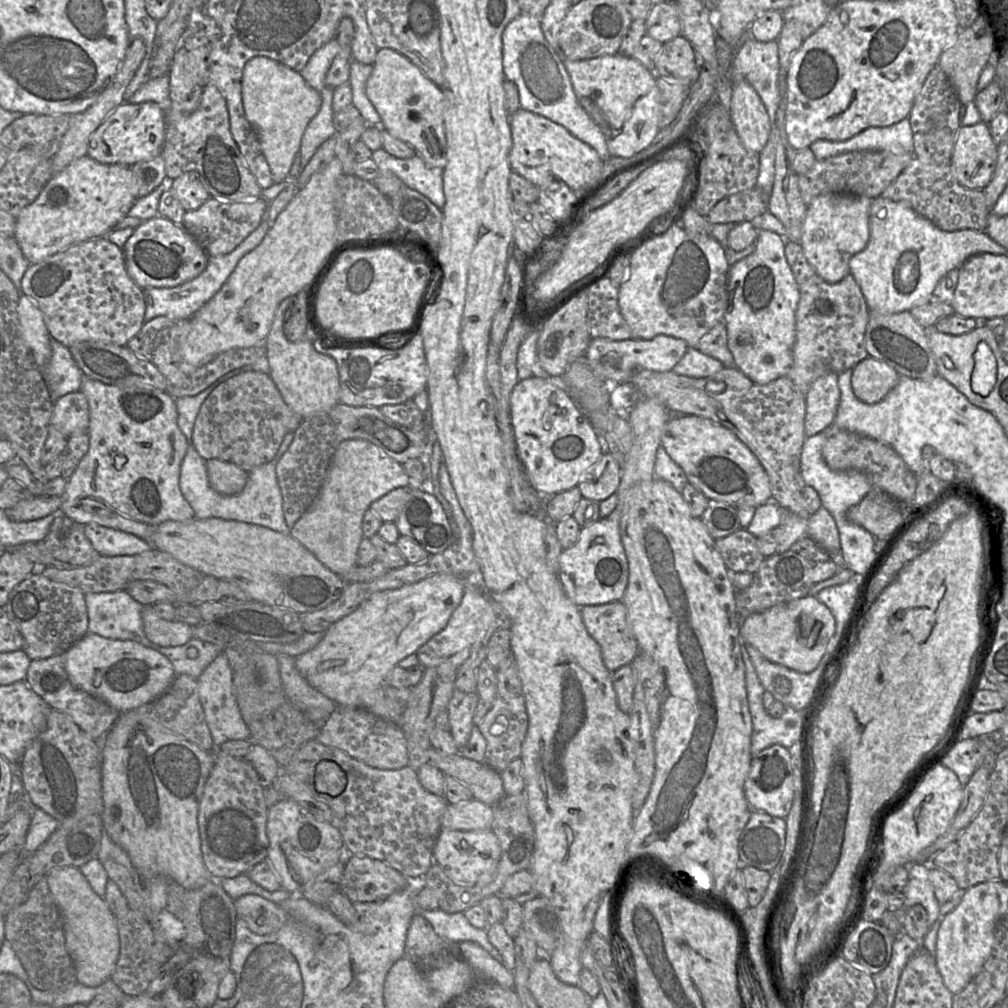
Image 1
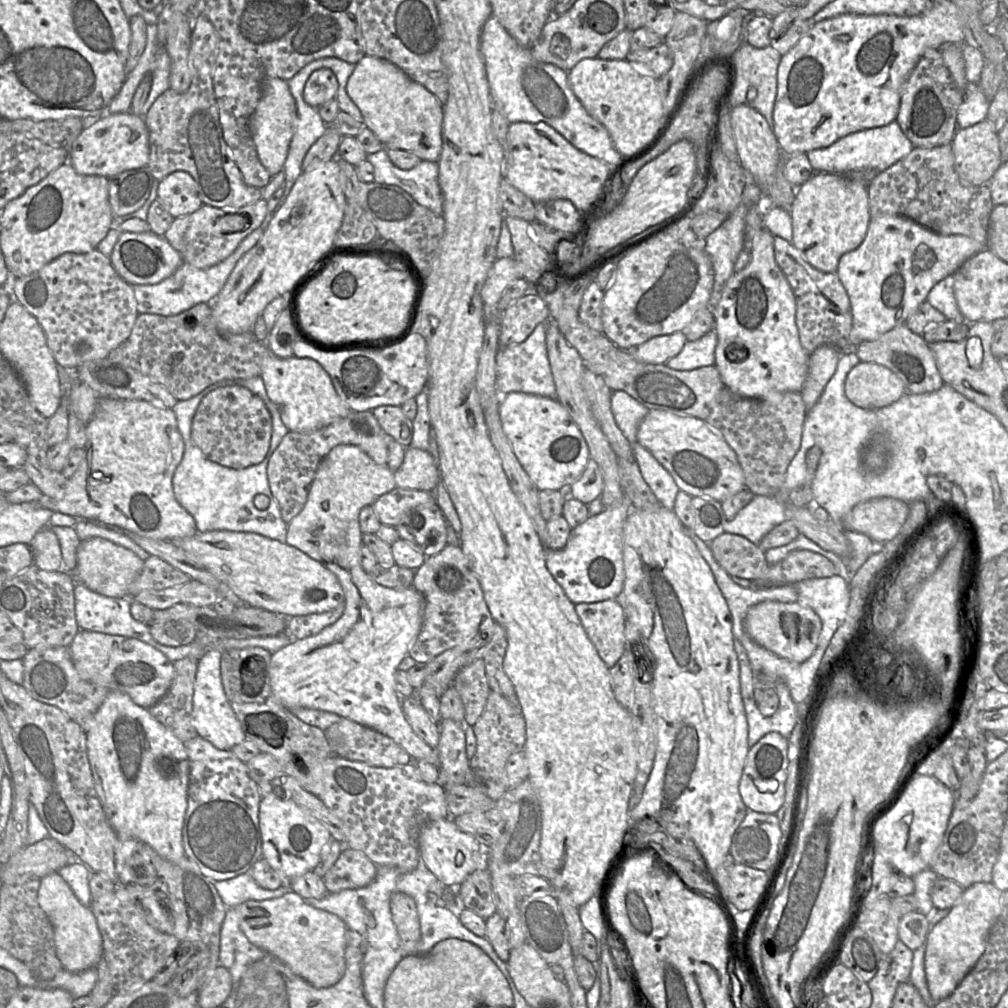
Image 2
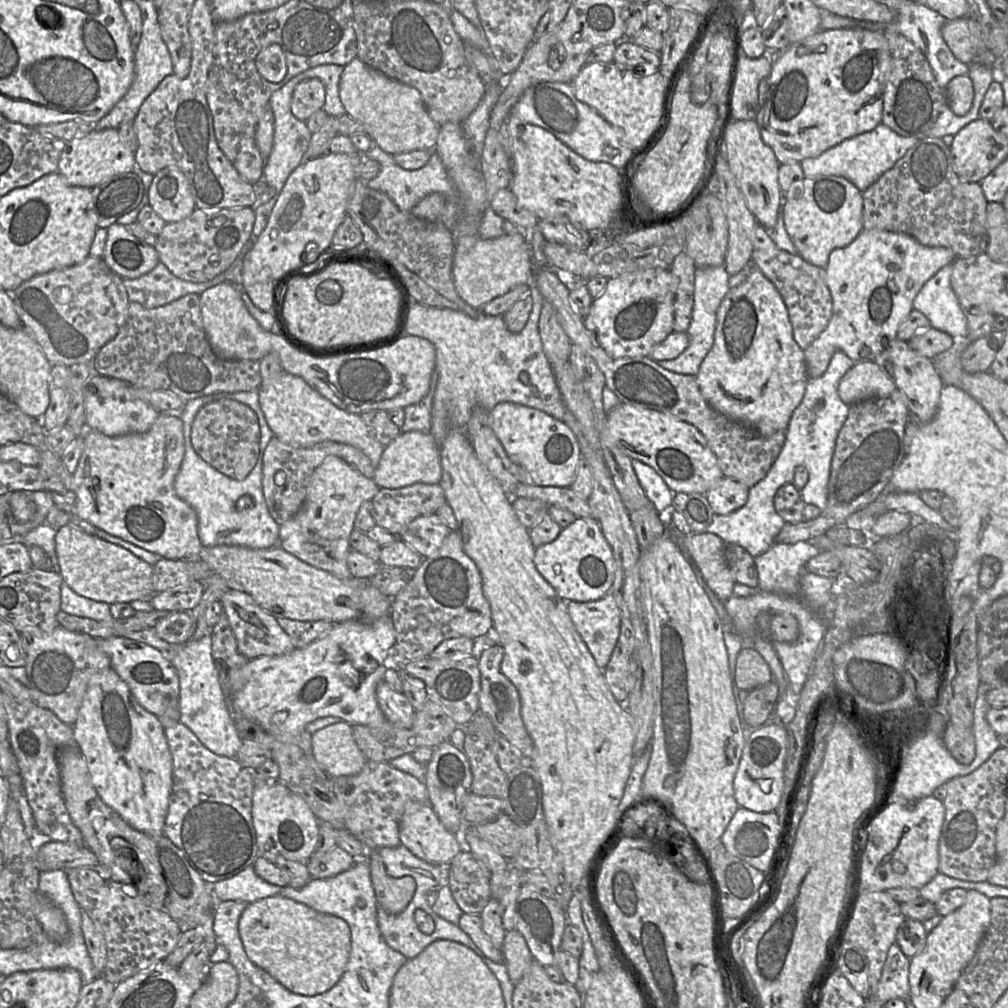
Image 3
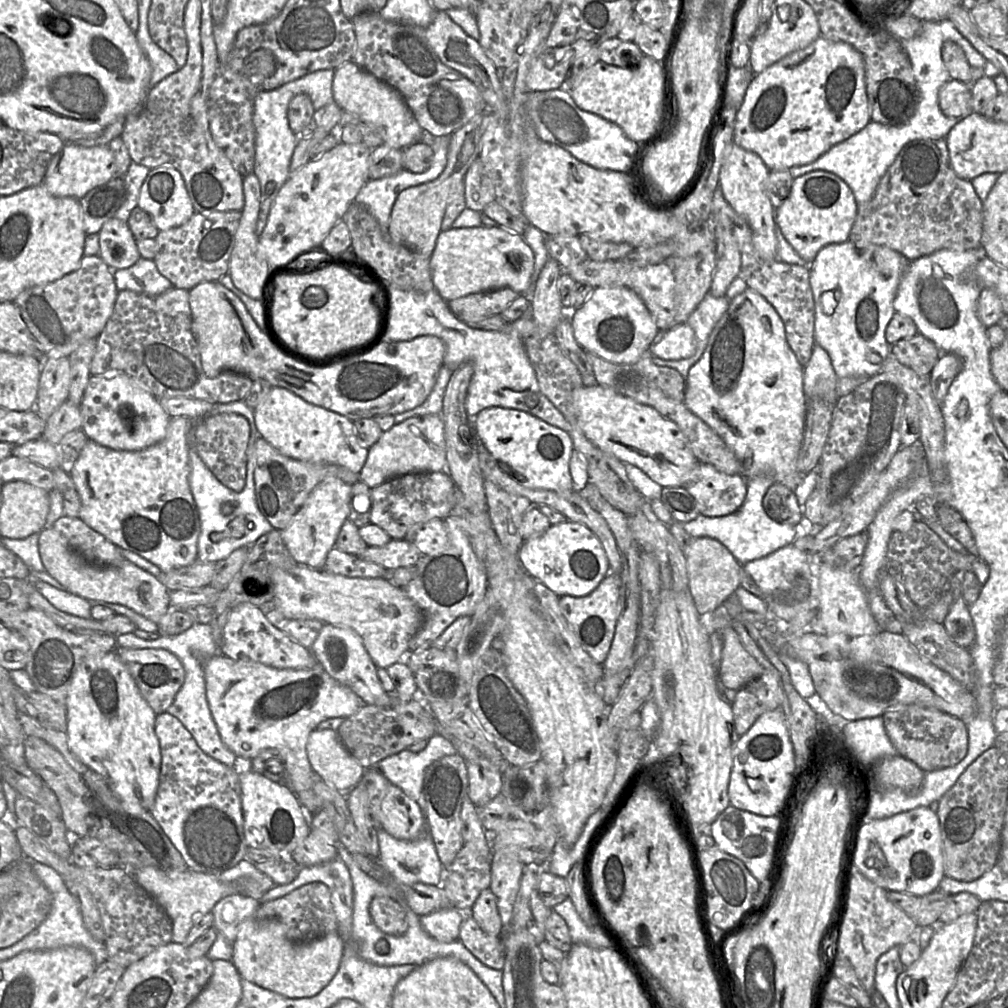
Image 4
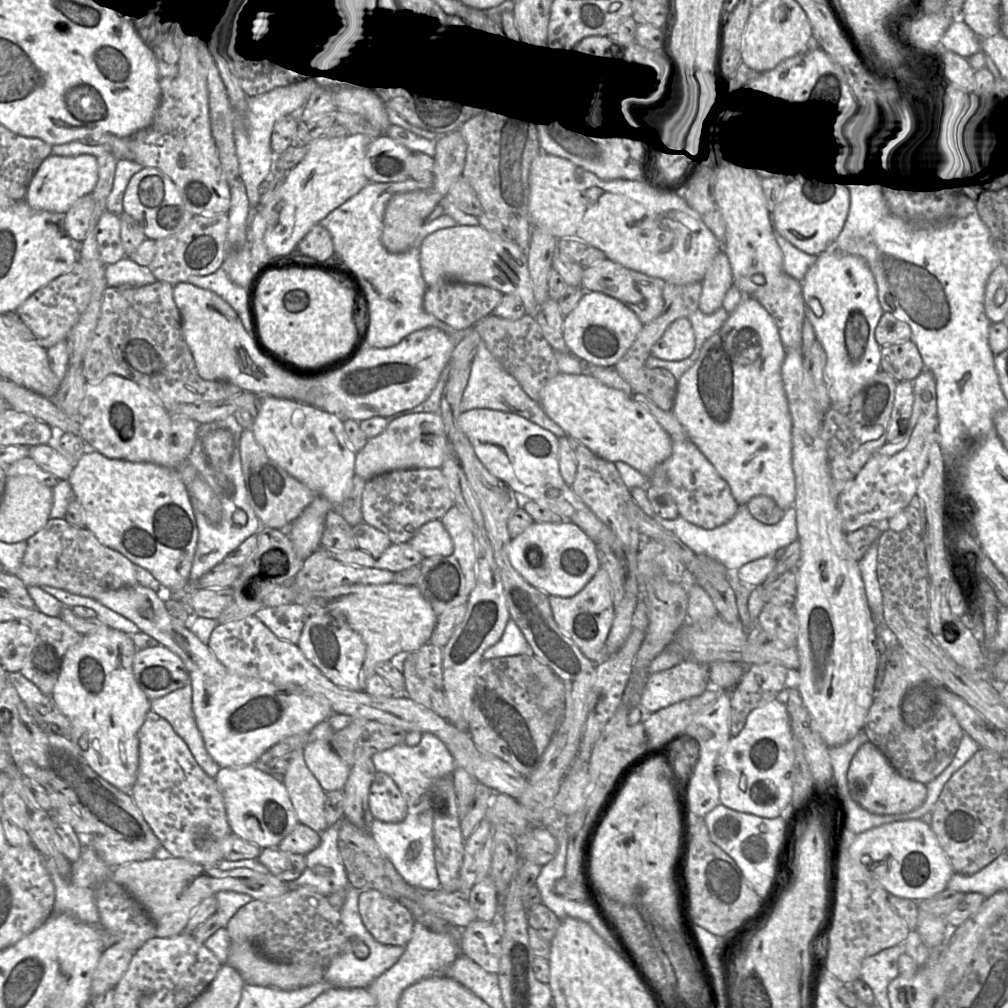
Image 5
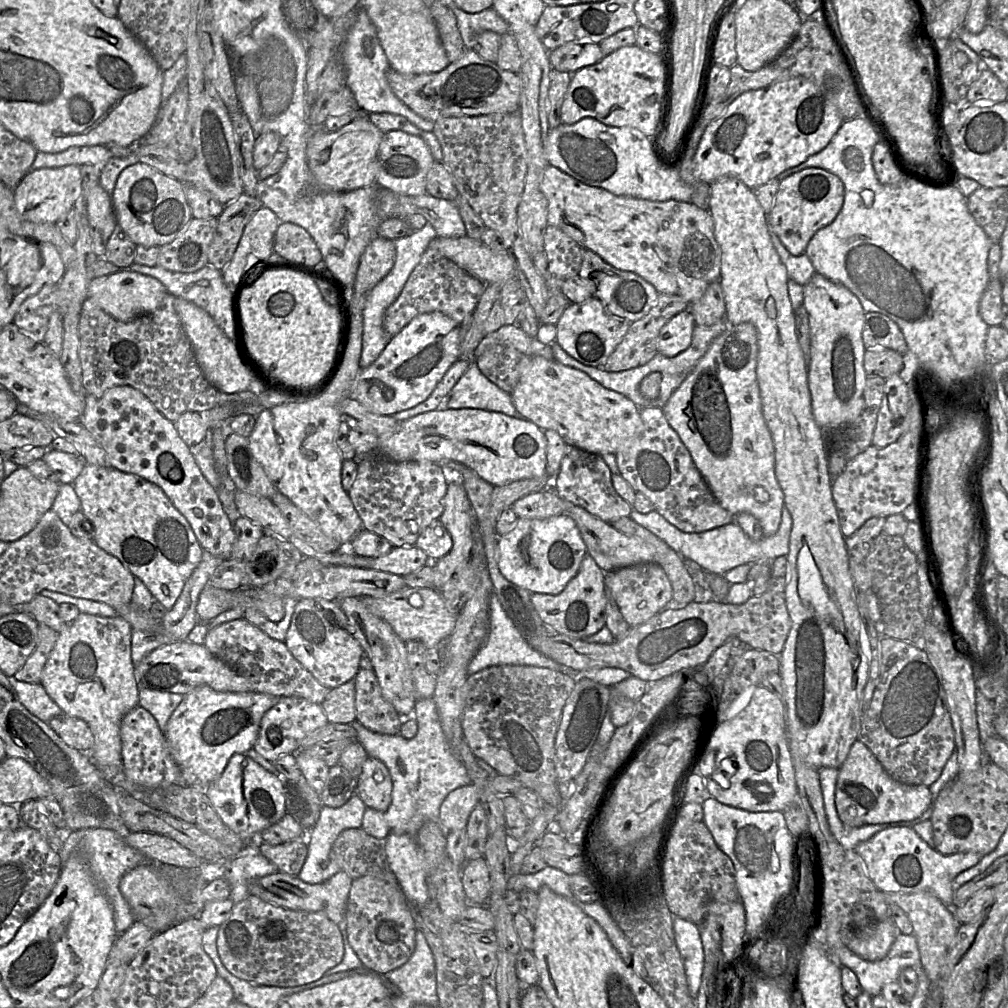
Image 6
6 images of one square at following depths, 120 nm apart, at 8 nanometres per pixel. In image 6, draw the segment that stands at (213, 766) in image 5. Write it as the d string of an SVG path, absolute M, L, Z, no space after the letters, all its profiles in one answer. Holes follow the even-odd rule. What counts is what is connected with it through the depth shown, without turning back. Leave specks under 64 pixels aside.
M139 689L139 705L147 709L156 719L161 730L165 730L172 713L184 699L181 694Z

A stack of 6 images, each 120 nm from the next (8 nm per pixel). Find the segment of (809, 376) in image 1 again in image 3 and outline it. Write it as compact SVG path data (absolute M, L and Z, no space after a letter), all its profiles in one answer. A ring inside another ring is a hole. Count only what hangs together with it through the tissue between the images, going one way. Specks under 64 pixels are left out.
M757 224L753 231L751 262L770 280L780 293L788 310L793 337L805 351L825 330L832 315L832 297L826 284L825 268L805 261L800 255L792 255L777 247L769 231Z

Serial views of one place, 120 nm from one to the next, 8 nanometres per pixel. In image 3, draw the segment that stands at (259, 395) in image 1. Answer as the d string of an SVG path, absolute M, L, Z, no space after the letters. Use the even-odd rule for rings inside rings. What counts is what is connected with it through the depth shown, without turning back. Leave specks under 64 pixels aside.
M222 399L204 405L196 414L190 434L196 453L222 474L243 480L254 468L259 456L260 427L258 417L247 405Z

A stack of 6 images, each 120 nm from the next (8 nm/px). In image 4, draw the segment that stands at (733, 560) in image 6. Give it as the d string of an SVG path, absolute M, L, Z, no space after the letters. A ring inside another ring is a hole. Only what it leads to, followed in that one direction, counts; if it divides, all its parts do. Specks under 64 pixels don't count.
M759 475L747 480L748 490L743 505L736 512L722 517L705 517L683 524L684 530L692 537L710 537L722 543L744 565L750 561L763 558L776 550L792 544L806 528L780 524L771 519L765 512L762 502L767 490L775 483L770 475Z

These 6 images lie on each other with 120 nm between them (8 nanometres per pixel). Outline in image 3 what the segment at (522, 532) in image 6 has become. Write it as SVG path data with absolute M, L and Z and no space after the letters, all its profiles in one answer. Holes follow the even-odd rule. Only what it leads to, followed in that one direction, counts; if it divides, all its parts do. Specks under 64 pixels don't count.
M593 517L576 518L562 528L555 540L536 547L534 564L541 576L565 601L587 602L602 598L610 592L615 575L612 549Z

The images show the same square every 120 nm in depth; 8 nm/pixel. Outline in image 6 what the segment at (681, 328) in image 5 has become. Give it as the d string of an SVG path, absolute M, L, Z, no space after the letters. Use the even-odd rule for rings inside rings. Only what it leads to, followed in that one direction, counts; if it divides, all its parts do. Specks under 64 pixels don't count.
M689 308L672 317L661 329L657 341L658 353L675 357L684 352L692 342L694 317Z

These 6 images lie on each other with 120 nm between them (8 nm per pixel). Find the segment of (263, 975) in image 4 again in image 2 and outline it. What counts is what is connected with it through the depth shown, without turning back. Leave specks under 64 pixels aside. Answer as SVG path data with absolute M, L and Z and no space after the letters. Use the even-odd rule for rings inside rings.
M293 891L279 898L245 901L236 910L239 927L252 944L277 957L315 988L333 986L344 976L348 929L337 915L313 907Z

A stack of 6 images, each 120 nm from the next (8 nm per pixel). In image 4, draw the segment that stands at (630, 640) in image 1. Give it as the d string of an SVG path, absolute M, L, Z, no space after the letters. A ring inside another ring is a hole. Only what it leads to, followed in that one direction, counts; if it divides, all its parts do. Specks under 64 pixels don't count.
M609 573L586 596L560 596L559 607L583 649L595 662L603 664L613 641L619 614L619 576Z

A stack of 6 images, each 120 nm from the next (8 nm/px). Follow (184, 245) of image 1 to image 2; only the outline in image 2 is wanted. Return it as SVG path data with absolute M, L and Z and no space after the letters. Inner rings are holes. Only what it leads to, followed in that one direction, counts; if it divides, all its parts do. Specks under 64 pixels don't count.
M152 231L121 232L109 259L116 273L130 285L157 284L170 277L184 263L169 242Z

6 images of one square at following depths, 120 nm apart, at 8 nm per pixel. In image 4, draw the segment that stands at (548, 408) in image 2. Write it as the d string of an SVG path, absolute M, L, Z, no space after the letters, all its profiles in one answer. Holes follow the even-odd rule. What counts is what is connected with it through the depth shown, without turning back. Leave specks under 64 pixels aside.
M492 406L474 417L478 438L491 455L524 476L523 486L560 492L574 492L569 461L574 450L569 432L552 426L525 411Z

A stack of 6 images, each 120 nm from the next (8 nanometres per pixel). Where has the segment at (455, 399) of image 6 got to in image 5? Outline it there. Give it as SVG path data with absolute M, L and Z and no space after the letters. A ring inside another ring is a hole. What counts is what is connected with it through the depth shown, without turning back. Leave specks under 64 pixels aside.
M483 340L479 344L472 362L469 379L460 404L462 412L476 408L494 409L514 413L549 430L557 437L566 435L565 431L548 417L539 402L530 398L522 389L518 381L502 368L489 352Z

